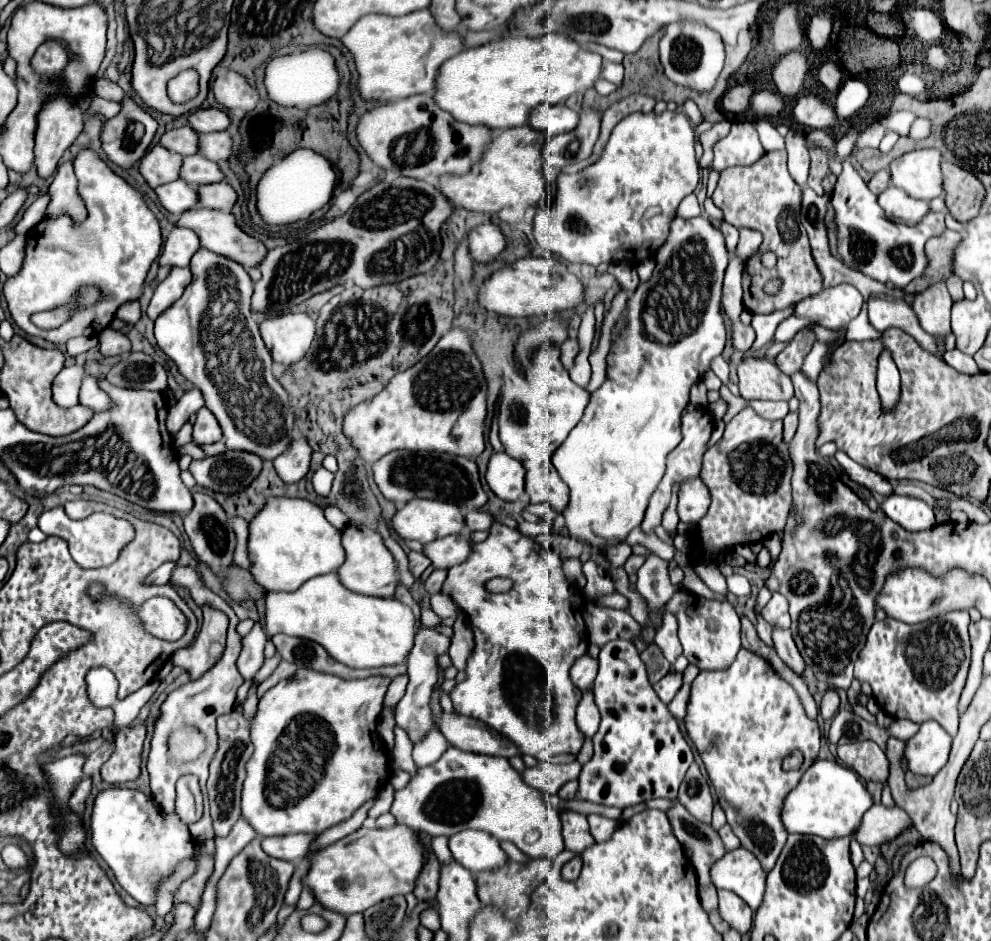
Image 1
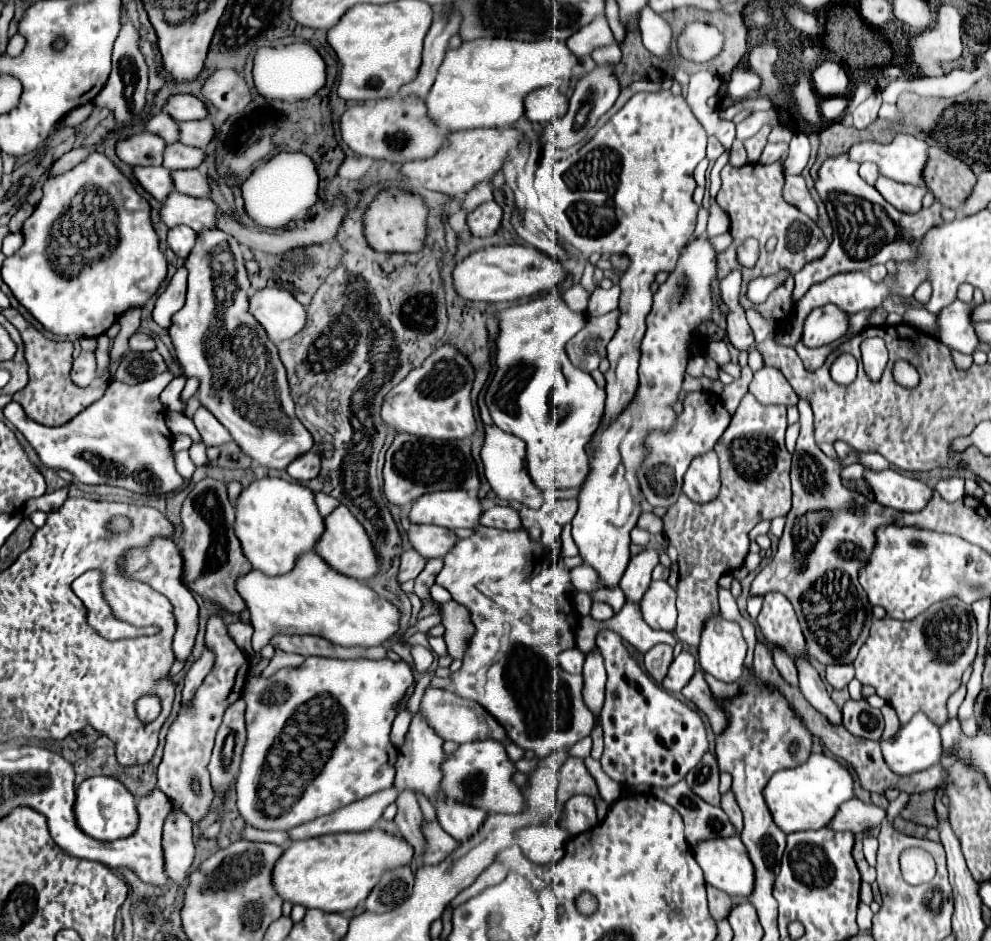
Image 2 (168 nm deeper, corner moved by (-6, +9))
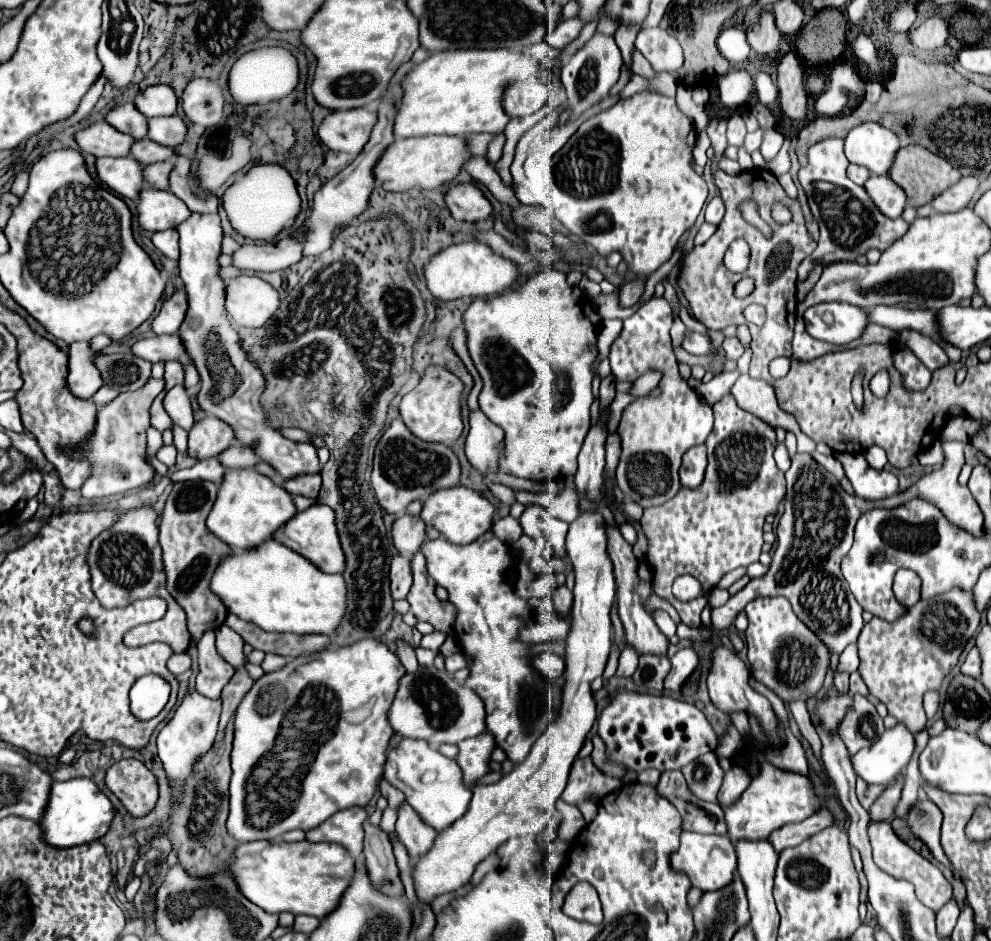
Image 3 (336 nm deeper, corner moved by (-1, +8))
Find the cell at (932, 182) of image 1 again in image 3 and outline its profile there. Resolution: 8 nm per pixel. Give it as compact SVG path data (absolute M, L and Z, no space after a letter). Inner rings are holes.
M865 122L853 128L845 138L847 160L851 164L865 166L871 174L877 176L889 174L899 148L899 136L875 122Z

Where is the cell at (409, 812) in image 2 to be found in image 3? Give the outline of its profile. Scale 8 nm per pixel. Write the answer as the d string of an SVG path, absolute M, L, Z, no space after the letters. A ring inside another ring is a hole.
M383 778L383 782L381 782L381 794L387 798L387 802L389 802L389 808L399 808L403 802L405 802L405 796L397 790L397 788L393 788L391 784L387 784L387 780Z

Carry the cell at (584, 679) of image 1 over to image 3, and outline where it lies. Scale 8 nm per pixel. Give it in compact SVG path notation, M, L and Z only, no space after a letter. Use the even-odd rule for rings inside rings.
M551 650L539 654L539 656L533 660L533 666L535 666L541 674L545 674L549 680L557 680L557 678L561 678L563 672L565 672L565 660L559 658L557 654L553 654Z

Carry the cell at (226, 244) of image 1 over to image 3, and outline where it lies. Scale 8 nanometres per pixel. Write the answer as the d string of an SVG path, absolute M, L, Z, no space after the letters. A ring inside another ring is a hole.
M147 188L141 190L139 194L137 212L141 228L151 232L177 228L177 224L181 224L191 216L187 204L169 190L147 190Z

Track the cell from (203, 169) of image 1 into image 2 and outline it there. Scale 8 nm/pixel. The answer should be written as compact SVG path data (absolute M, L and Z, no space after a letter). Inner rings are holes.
M170 143L166 145L166 155L162 161L162 167L176 171L176 169L196 169L204 161L204 153L200 149L182 145L182 143Z

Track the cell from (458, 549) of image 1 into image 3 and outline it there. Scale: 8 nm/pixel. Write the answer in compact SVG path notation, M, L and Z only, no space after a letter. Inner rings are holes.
M403 514L393 522L391 536L399 554L411 558L415 552L421 552L421 546L427 540L427 526L419 516Z

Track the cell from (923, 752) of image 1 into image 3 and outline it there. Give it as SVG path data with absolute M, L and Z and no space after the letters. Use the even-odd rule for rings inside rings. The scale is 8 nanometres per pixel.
M897 724L891 730L885 730L873 746L853 754L851 762L855 774L867 784L889 784L907 768L913 752L915 734L905 724Z

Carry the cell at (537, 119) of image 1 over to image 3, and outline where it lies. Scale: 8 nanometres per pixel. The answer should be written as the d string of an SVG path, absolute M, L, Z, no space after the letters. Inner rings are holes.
M537 82L511 84L505 90L503 104L505 104L505 112L509 112L511 118L535 114L547 104L547 86Z

